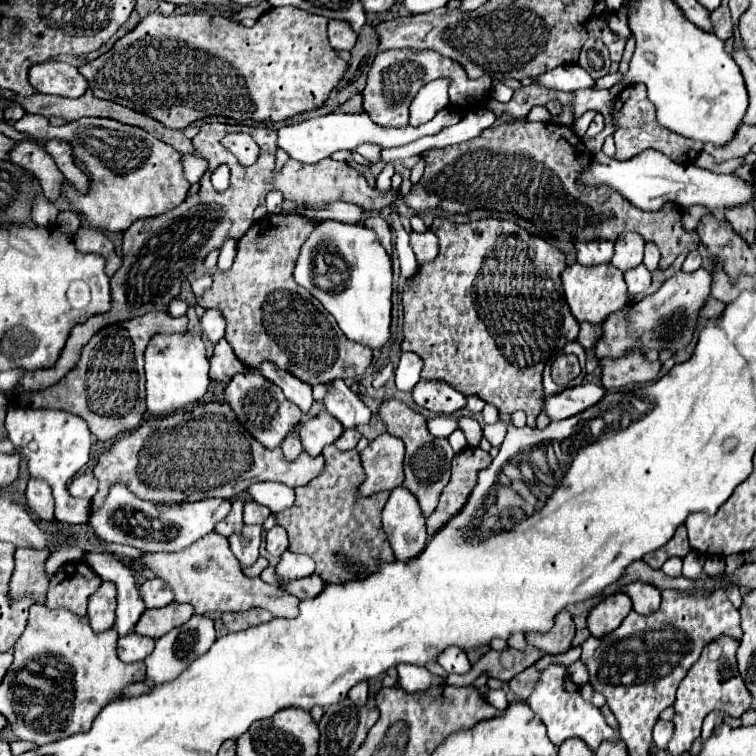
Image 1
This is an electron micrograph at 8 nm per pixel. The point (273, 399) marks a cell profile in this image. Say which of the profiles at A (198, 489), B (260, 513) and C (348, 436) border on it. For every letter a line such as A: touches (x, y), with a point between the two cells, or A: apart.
A: touches (255, 438)
B: apart
C: apart

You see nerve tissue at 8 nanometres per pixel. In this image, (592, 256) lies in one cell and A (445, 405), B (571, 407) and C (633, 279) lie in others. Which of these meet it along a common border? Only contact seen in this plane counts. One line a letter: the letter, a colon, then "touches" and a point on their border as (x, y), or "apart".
A: apart
B: apart
C: apart

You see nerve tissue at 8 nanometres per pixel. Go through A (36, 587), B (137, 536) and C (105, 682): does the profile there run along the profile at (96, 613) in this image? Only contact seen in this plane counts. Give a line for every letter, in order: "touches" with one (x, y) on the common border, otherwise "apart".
A: apart
B: apart
C: touches (93, 629)

